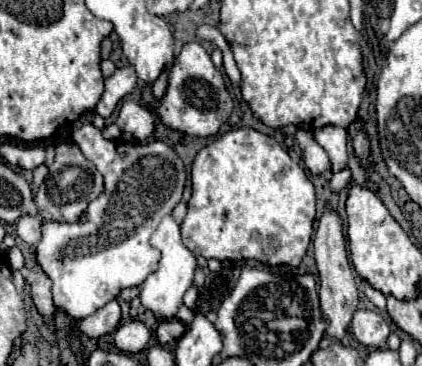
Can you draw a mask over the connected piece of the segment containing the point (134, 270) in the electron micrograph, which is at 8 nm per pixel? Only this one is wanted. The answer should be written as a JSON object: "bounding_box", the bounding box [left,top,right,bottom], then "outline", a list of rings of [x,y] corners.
{"bounding_box":[36,123,186,321],"outline":[[[92,123],[76,127],[72,141],[104,175],[104,191],[86,207],[76,223],[42,219],[36,259],[52,279],[54,305],[78,321],[116,299],[122,289],[142,285],[158,269],[158,251],[150,247],[148,239],[158,223],[180,203],[186,171],[176,151],[162,141],[146,145],[108,141]]]}

